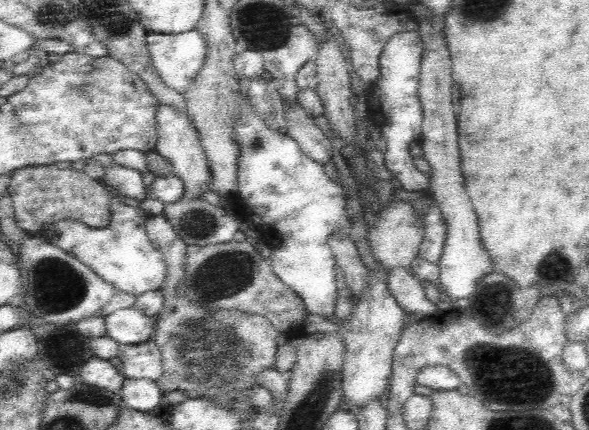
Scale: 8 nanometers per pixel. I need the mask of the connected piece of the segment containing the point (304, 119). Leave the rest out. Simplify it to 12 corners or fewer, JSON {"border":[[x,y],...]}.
{"border":[[299,103],[285,108],[285,131],[316,162],[331,162],[332,143]]}

